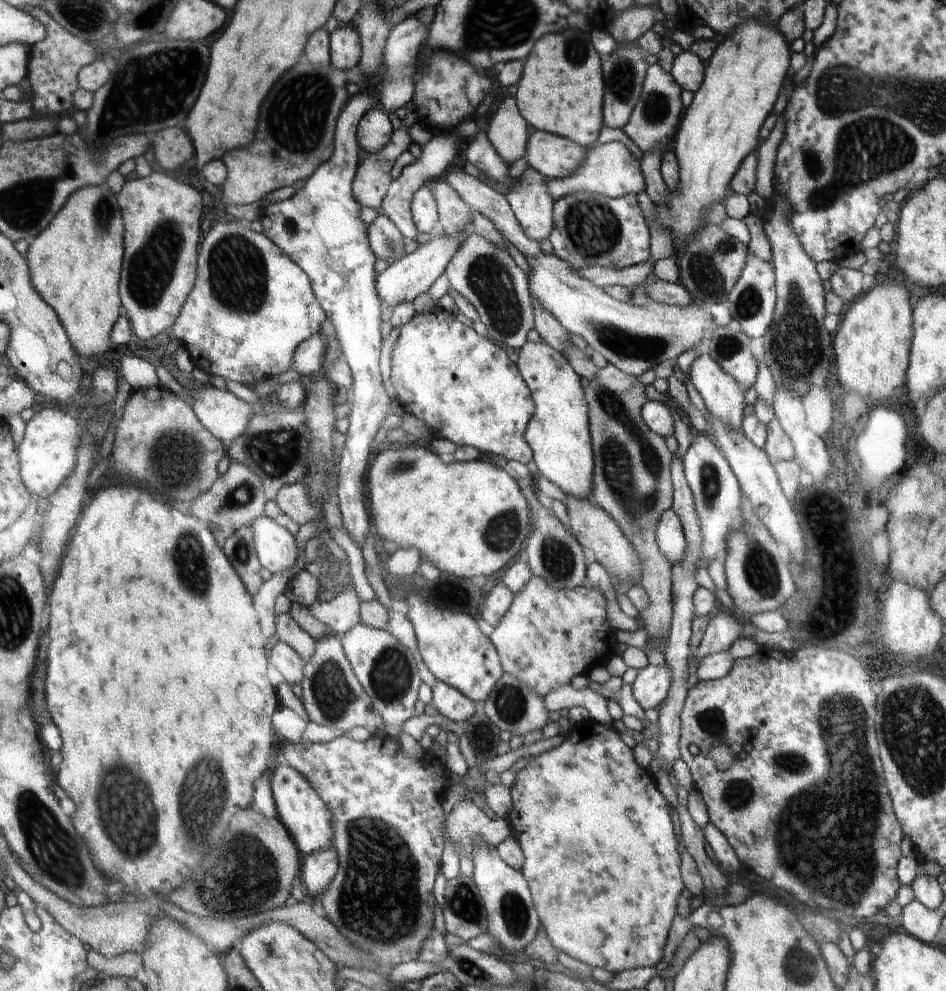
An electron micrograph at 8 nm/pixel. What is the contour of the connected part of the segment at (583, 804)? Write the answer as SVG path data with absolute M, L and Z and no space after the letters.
M592 718L576 723L566 734L564 742L540 755L528 757L528 764L518 771L516 781L510 788L512 811L506 817L510 821L512 834L518 839L523 852L521 873L528 883L531 897L542 928L546 931L550 942L576 960L589 964L592 968L598 966L616 974L622 970L638 968L638 966L658 966L664 954L664 946L668 942L668 932L672 928L672 920L676 916L678 896L684 888L680 878L680 854L676 844L674 822L670 816L670 806L660 794L656 780L644 768L640 768L634 760L632 750L620 740L616 730L604 726Z

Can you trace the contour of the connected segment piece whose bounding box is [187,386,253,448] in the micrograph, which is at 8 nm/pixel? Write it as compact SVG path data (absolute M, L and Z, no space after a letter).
M214 386L202 388L202 390L187 390L193 399L193 407L196 410L204 426L225 442L229 448L234 440L240 438L240 434L248 428L252 417L252 406L238 398L236 394L228 390L218 390Z

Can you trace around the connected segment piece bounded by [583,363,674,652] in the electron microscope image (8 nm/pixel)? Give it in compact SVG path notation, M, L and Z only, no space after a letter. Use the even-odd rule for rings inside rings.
M608 363L604 368L599 368L596 372L596 378L589 380L584 386L586 393L586 404L589 414L590 438L592 441L592 454L594 455L594 470L592 470L592 492L590 498L592 501L603 508L608 516L611 516L616 524L622 529L623 533L630 540L630 544L636 548L640 560L642 560L642 580L641 588L648 594L649 605L638 613L636 618L643 621L644 630L648 634L647 642L652 638L660 636L664 642L652 650L664 652L667 647L667 638L670 634L672 615L674 614L674 605L672 600L671 565L660 552L656 544L656 527L659 520L666 512L674 506L674 482L672 478L672 461L674 455L668 449L665 438L659 433L655 433L648 428L643 418L643 406L647 402L646 388L638 378L622 372L613 364Z

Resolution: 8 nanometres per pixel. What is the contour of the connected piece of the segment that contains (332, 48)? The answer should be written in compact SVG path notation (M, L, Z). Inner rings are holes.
M342 25L329 34L329 54L331 64L337 69L359 66L360 35L352 30L352 25Z

